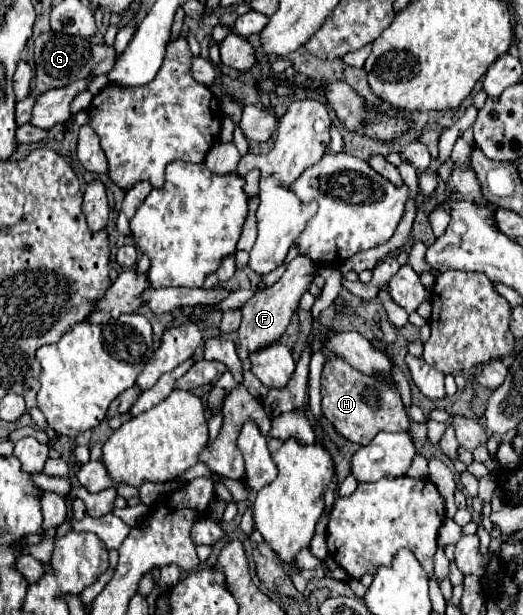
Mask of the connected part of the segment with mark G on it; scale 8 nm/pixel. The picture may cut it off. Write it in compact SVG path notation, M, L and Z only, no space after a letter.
M46 32L34 40L34 60L36 60L36 88L30 92L30 96L26 96L24 100L20 100L16 104L16 124L18 126L30 122L36 98L40 94L44 94L46 90L66 86L68 82L74 82L80 78L88 78L88 74L94 74L94 76L108 74L108 70L112 70L112 66L116 62L116 50L114 50L114 46L92 44L90 40L80 38L80 36Z

